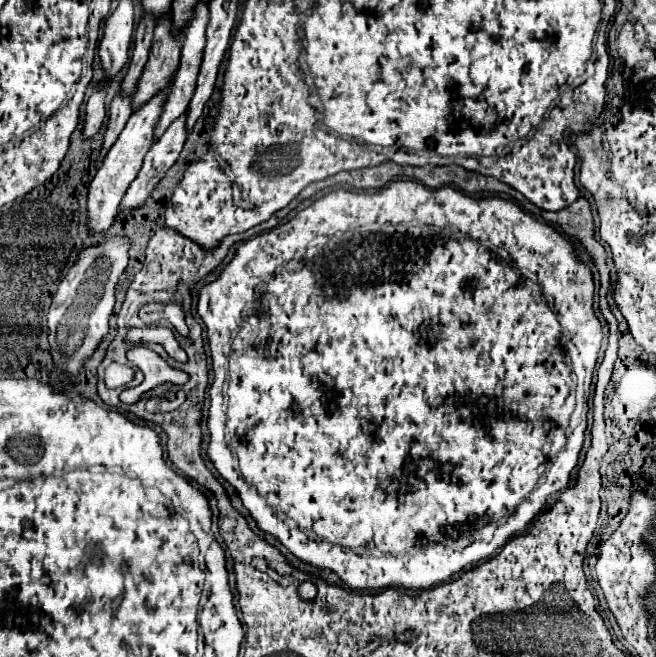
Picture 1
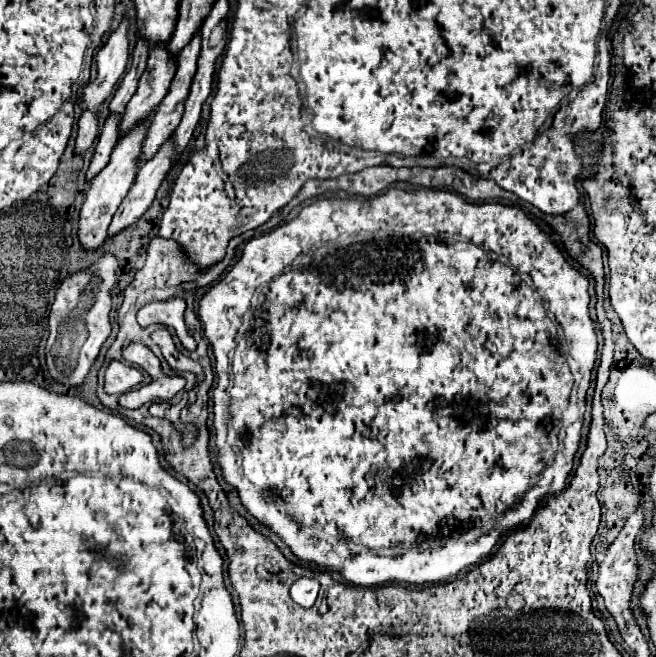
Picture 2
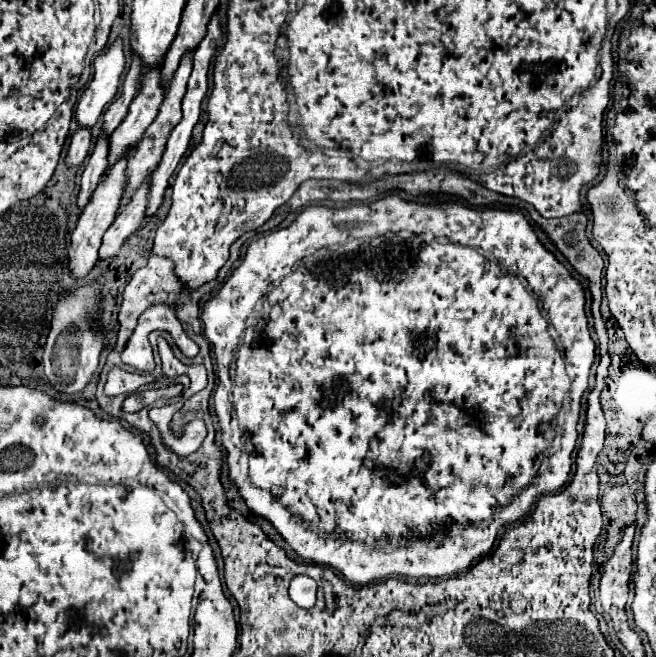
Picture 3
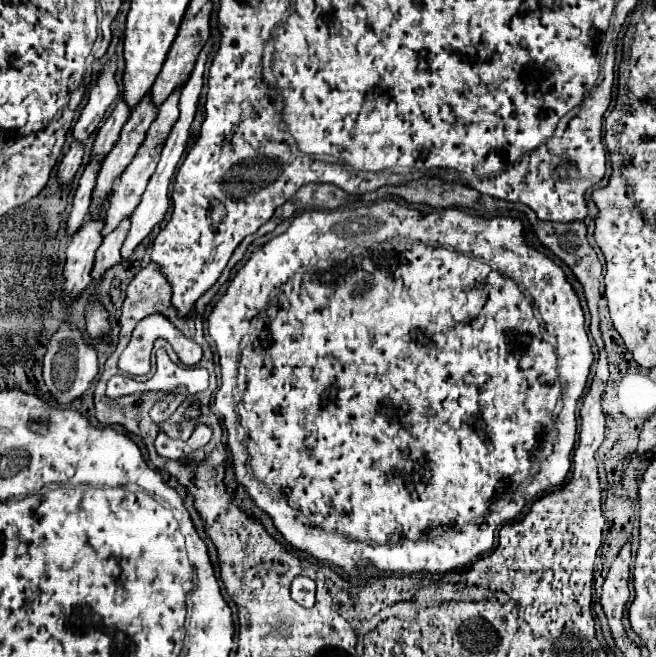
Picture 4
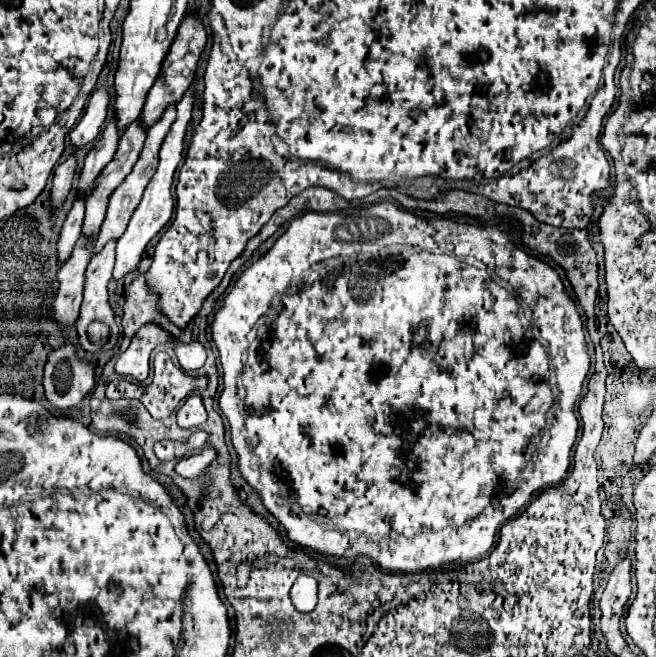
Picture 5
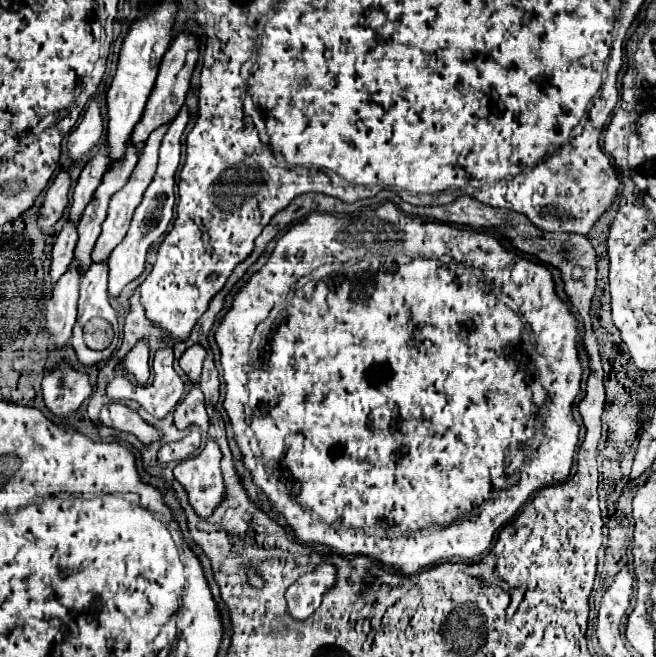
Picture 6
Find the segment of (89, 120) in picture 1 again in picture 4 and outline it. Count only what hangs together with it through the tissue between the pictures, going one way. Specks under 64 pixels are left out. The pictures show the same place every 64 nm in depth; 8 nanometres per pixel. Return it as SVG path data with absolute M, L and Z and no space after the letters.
M72 142L70 150L66 152L66 156L62 158L62 162L60 162L58 170L56 170L60 188L66 188L66 186L74 180L78 168L80 168L80 164L82 164L82 156L84 156L84 144Z

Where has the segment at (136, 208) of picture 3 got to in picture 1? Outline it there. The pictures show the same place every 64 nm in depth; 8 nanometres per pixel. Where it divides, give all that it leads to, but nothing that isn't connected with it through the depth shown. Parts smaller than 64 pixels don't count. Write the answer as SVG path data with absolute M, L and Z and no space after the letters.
M186 114L180 120L172 122L168 132L164 132L164 136L148 150L142 170L138 172L136 180L130 184L118 210L140 208L148 200L152 190L158 186L158 182L164 178L168 168L178 160L184 140L188 136L188 132L184 128L184 120L186 120Z

